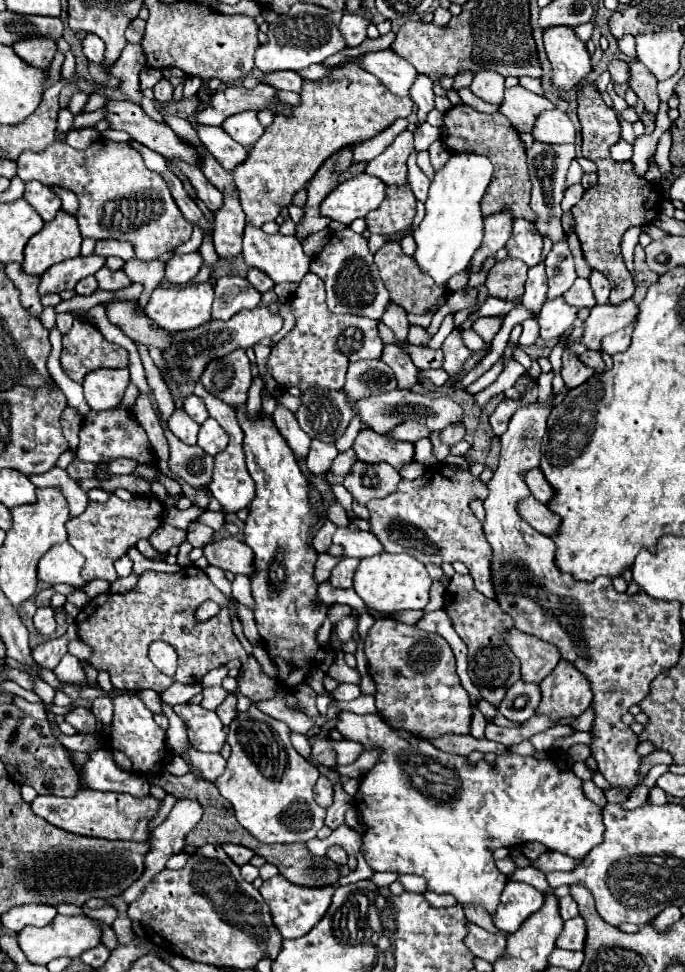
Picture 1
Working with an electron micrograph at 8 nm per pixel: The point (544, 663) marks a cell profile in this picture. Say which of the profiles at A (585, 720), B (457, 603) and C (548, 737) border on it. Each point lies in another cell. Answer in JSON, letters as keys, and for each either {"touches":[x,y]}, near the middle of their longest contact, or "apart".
{"A":"apart","B":{"touches":[511,650]},"C":"apart"}

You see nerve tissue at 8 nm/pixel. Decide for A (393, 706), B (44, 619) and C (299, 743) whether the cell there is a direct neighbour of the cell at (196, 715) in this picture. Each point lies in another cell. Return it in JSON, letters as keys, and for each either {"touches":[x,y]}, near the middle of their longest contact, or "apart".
{"A":"apart","B":"apart","C":"apart"}

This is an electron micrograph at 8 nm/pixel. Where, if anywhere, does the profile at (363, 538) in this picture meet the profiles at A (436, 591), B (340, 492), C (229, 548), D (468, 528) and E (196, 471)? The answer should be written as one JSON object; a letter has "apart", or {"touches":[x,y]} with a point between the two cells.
{"A":"apart","B":{"touches":[352,531]},"C":"apart","D":{"touches":[378,539]},"E":"apart"}

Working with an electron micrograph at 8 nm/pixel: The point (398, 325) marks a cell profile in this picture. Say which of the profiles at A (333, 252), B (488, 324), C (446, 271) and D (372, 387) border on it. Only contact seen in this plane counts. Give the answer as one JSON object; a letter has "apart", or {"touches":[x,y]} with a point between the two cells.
{"A":{"touches":[385,311]},"B":"apart","C":"apart","D":"apart"}

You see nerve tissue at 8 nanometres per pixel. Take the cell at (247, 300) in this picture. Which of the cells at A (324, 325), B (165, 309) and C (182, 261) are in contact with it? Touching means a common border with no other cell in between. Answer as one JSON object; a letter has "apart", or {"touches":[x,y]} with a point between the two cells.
{"A":"apart","B":{"touches":[212,304]},"C":"apart"}

